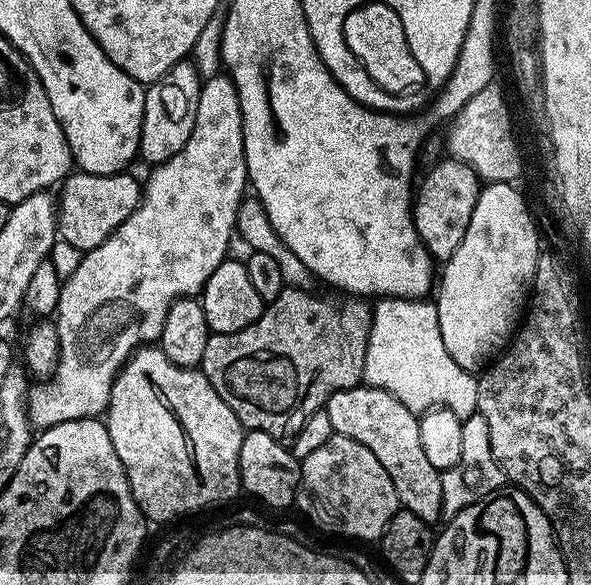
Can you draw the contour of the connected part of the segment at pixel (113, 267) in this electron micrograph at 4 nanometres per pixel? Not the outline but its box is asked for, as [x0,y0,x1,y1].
[27,74,249,430]

